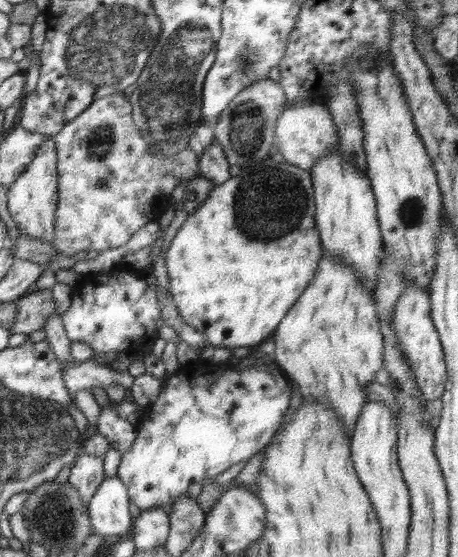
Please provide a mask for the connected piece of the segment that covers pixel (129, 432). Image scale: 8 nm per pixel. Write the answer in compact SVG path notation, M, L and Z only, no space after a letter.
M110 401L110 406L99 408L96 424L97 432L110 440L110 446L116 444L117 450L123 456L137 436L137 426L117 415L117 411L113 409L117 405L119 404Z

